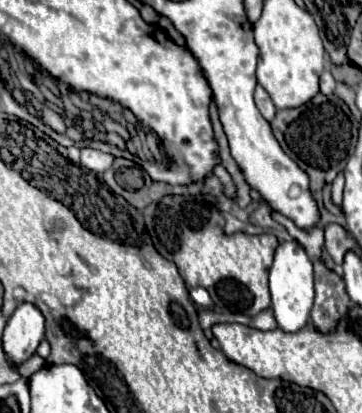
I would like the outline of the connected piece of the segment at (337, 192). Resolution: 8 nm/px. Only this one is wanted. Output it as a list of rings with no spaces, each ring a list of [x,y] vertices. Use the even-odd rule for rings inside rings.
[[[341,172],[331,183],[332,186],[331,200],[337,206],[341,206],[342,204],[344,185],[345,185],[345,178],[343,173]]]

